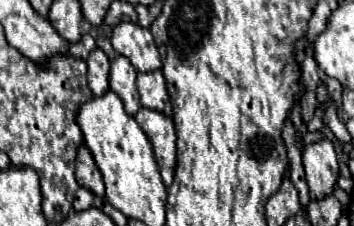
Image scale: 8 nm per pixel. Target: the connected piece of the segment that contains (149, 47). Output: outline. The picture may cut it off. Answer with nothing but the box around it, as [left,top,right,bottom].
[112,23,162,71]

